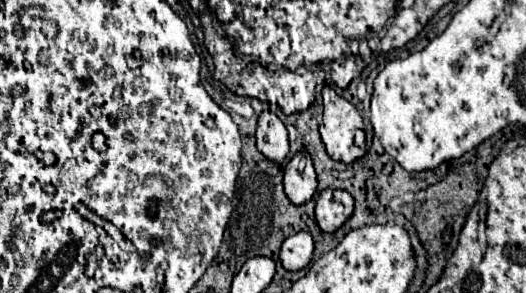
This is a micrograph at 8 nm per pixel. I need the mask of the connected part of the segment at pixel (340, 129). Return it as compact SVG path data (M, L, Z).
M331 87L323 89L323 121L319 125L325 149L331 159L353 163L355 159L363 157L367 149L361 149L353 143L355 129L363 129L363 119L359 111L339 97Z

